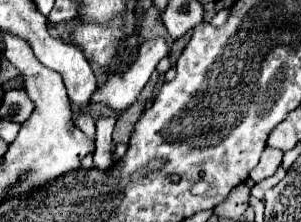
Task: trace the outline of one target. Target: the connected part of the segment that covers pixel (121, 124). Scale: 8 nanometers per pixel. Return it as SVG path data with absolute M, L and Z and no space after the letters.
M155 71L153 77L149 79L149 85L145 85L145 89L141 91L141 97L139 97L129 109L125 109L125 111L119 115L117 125L115 125L115 131L113 131L113 143L129 143L129 137L131 137L131 133L133 133L133 125L135 125L137 117L141 115L141 111L145 109L147 99L153 95L157 75L159 75L159 73Z

